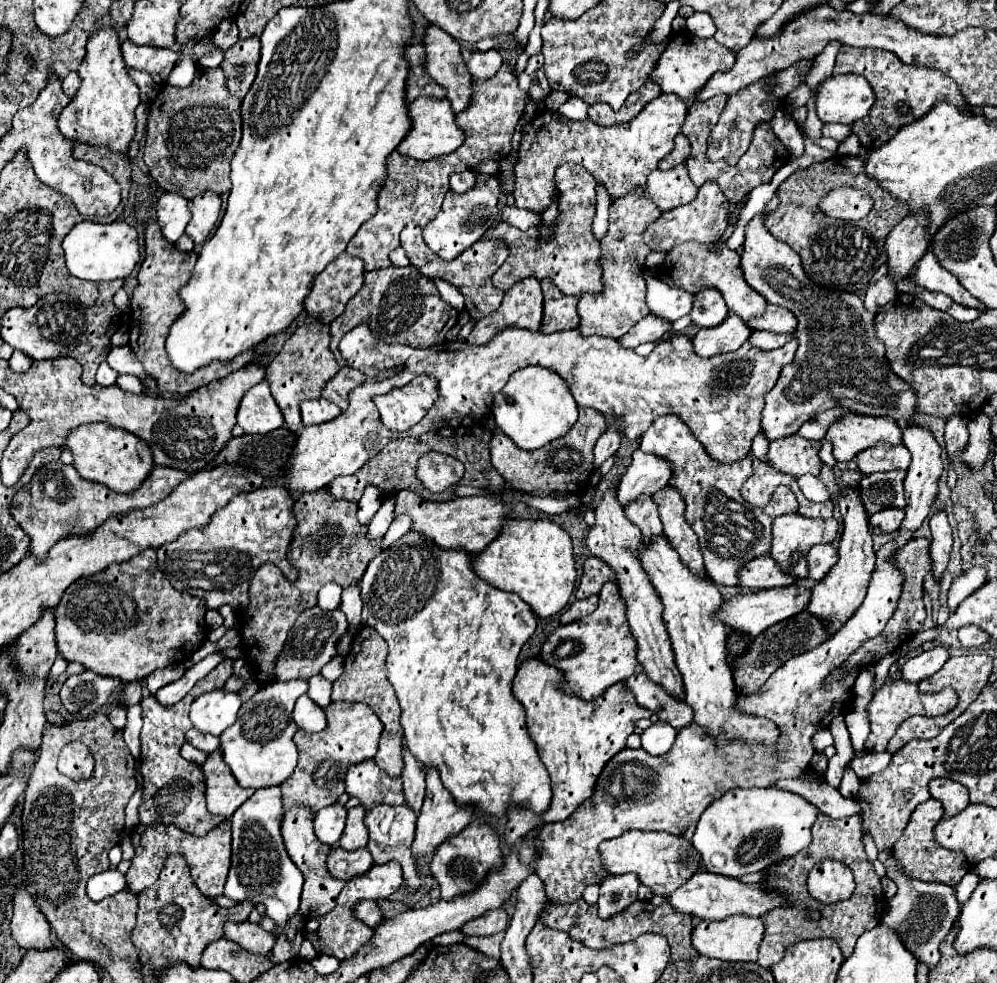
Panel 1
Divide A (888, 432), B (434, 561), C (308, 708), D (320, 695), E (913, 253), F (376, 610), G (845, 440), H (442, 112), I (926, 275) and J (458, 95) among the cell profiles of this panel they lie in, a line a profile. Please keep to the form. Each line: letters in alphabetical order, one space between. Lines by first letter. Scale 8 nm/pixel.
A G
B F
C
D
E
H
I
J

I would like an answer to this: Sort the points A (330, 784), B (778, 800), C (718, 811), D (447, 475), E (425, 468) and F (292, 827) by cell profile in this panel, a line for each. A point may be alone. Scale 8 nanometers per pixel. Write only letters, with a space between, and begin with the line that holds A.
A
B C
D E
F

